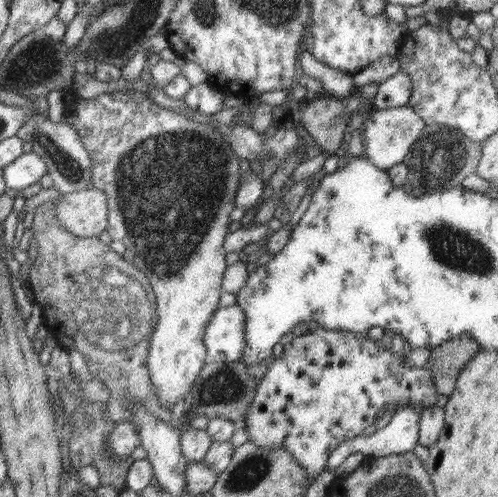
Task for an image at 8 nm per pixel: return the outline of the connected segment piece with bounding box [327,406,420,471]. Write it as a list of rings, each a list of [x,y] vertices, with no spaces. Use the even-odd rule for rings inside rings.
[[[396,407],[390,422],[382,429],[370,435],[362,434],[348,439],[332,450],[327,460],[328,469],[335,470],[355,452],[385,457],[413,451],[419,439],[419,420],[420,415],[414,411],[414,407]]]

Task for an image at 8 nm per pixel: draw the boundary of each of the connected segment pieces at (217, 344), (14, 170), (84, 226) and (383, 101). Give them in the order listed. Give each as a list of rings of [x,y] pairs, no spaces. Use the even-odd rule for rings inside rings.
[[[238,305],[219,307],[208,323],[204,344],[209,359],[238,362],[245,345],[245,314]]]
[[[32,150],[22,153],[14,162],[5,166],[3,172],[6,187],[18,193],[22,191],[22,188],[40,182],[42,177],[48,173],[48,167],[44,159]]]
[[[92,186],[60,195],[55,201],[57,221],[80,237],[98,237],[108,226],[107,196]]]
[[[399,71],[379,84],[375,97],[370,101],[372,109],[388,109],[408,105],[412,93],[410,78]]]

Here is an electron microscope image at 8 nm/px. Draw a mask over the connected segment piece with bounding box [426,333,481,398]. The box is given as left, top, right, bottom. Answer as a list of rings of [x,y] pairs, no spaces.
[[[464,333],[430,350],[426,367],[432,373],[438,397],[448,398],[452,394],[460,371],[480,348],[469,334]]]

